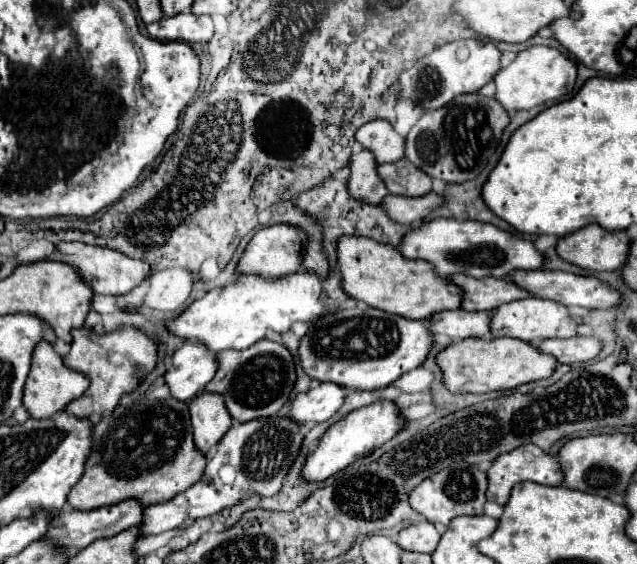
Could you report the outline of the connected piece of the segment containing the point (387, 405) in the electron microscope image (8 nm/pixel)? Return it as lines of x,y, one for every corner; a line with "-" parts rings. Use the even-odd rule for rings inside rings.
379,400
371,406
349,412
345,418
341,418
339,422
329,426
329,430
321,436
321,442
317,444
317,448
307,454
307,460
301,468
303,480
305,482
325,482
335,472
347,468
355,460
359,460
359,458
371,454
375,448
383,446
387,440
391,440
397,434
397,430
401,426
403,426
403,420
393,402

